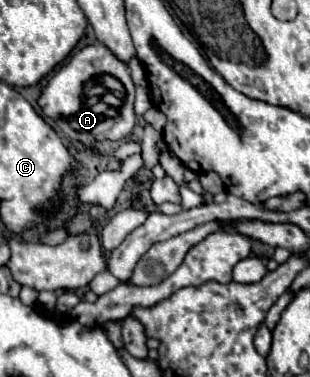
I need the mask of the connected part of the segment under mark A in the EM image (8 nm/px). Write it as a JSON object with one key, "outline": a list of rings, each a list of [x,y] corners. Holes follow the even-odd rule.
{"outline":[[[94,43],[88,45],[84,49],[80,49],[76,55],[72,55],[72,59],[68,61],[68,65],[62,65],[54,77],[48,81],[46,89],[42,91],[38,105],[42,107],[42,111],[58,123],[58,127],[62,129],[62,133],[68,139],[76,139],[84,145],[94,145],[98,141],[120,141],[130,137],[132,129],[134,129],[134,121],[136,121],[136,113],[134,113],[134,83],[130,79],[130,71],[128,67],[118,61],[104,45]],[[102,75],[112,75],[116,77],[124,89],[126,89],[126,97],[122,99],[120,107],[112,107],[108,103],[102,101],[100,93],[94,91],[90,97],[86,97],[86,83],[92,81],[92,77],[102,77]]]}

